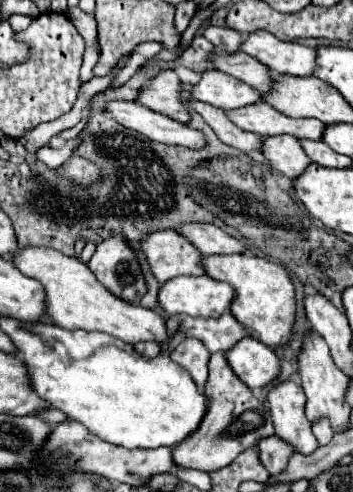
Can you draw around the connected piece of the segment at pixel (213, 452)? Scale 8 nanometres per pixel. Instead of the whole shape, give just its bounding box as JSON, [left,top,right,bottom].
[173,353,273,473]

